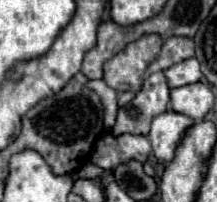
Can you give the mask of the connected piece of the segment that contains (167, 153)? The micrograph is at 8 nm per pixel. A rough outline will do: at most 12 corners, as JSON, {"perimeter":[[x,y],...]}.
{"perimeter":[[177,111],[151,121],[153,155],[169,163],[177,141],[195,121]]}

